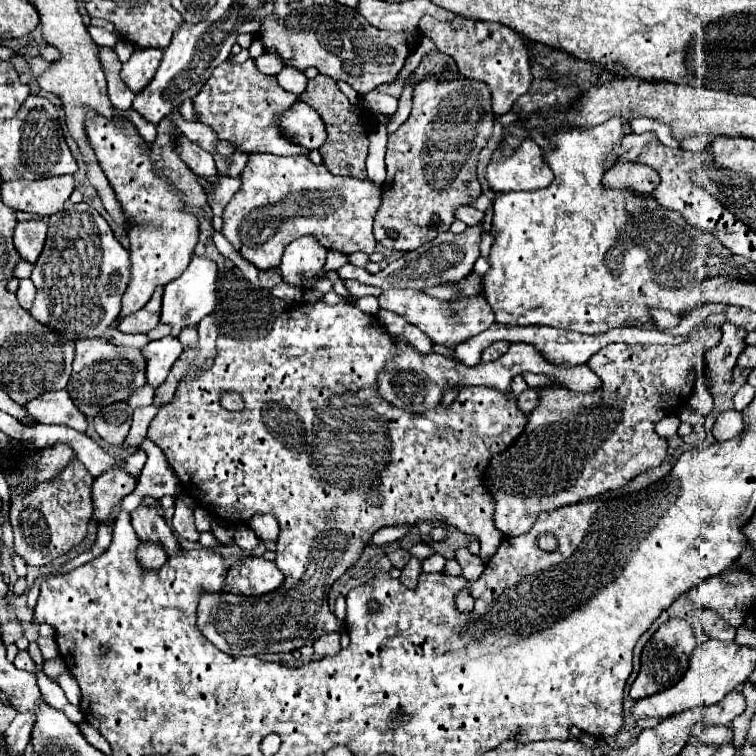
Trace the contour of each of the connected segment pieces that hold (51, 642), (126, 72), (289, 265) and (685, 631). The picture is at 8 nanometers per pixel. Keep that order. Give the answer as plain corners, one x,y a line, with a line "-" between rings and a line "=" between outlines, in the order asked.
39,636
39,638
37,638
37,644
39,644
39,650
41,650
41,654
43,654
45,660
59,656
55,638
51,638
51,636
47,636
47,638
45,638
45,636
=
145,48
131,54
131,58
123,64
121,80
127,84
127,88
133,94
139,94
155,76
159,62
163,58
163,52
157,48
=
301,236
293,240
281,258
281,278
287,284
297,284
301,278
317,276
323,270
327,248
315,236
=
669,618
665,624
661,624
643,648
641,670
639,670
637,680
633,682
631,698
641,700
641,698
653,696
653,694
657,694
661,690
667,690
673,684
677,684
683,678
683,674
687,672
689,660
691,660
691,654
693,654
695,648
697,648
697,632
695,632
695,626
689,620

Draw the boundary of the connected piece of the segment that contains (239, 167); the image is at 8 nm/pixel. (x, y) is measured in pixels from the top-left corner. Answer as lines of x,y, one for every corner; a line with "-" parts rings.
237,150
229,160
229,176
237,176
237,174
241,174
243,172
243,168
245,168
245,164
247,164
247,154
245,152
241,152
241,150

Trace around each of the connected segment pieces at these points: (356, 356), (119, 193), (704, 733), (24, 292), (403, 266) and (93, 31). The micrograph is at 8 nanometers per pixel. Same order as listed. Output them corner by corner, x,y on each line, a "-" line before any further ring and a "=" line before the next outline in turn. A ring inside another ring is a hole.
325,302
295,304
295,306
287,308
285,314
281,314
281,318
275,320
271,332
265,338
241,340
241,338
231,338
231,336
221,334
217,338
217,356
213,360
213,366
207,370
193,370
191,374
185,374
177,386
173,400
169,404
161,406
157,416
151,420
147,436
163,450
169,466
175,470
175,474
179,478
181,490
197,492
199,498
203,500
203,504
207,506
207,510
213,516
225,520
227,524
235,524
235,520
247,522
255,514
271,514
279,520
279,526
281,526
281,534
277,538
277,564
275,564
275,560
269,562
261,556
249,556
249,558
245,558
229,568
225,592
231,592
231,594
205,594
205,596
201,596
201,602
197,608
197,626
203,632
203,636
211,644
215,644
221,652
227,652
231,656
259,656
259,654
265,654
265,646
285,646
285,652
293,652
293,650
299,650
301,646
313,644
315,638
319,638
321,634
325,634
331,628
333,628
333,632
339,632
343,628
343,622
329,610
327,592
331,590
331,584
347,568
351,568
359,560
359,556
361,556
363,548
369,544
369,538
373,536
373,532
377,532
383,526
413,524
413,522
421,522
421,520
439,520
439,522
449,524
465,534
475,534
479,538
479,544
481,544
479,558
483,562
487,562
497,552
497,546
501,544
503,534
493,526
493,502
489,502
489,494
485,494
485,486
481,486
481,470
485,470
485,466
493,454
501,452
505,446
509,446
509,442
513,442
513,438
517,438
517,434
521,434
521,430
527,424
525,414
517,408
513,394
503,394
503,392
497,392
497,390
487,388
487,386
463,386
451,406
437,404
437,408
427,410
423,414
409,414
403,408
389,404
385,398
381,398
377,394
379,372
393,358
395,358
395,344
393,344
391,336
385,332
385,328
381,326
374,315
363,312
356,304
345,303
334,306
329,306
-
223,392
237,392
245,402
243,410
239,410
239,412
225,410
219,402
=
89,110
85,116
85,132
129,222
131,280
123,298
123,318
143,308
157,286
163,286
185,272
199,238
199,220
195,214
185,210
185,194
179,192
169,178
157,174
155,160
149,156
149,142
143,140
131,120
107,120
95,110
-
125,186
129,186
129,190
125,190
=
697,724
693,726
693,736
697,736
699,740
713,744
713,746
721,746
733,740
733,730
727,726
705,726
705,724
=
23,278
23,280
19,280
17,300
19,300
21,308
29,310
29,308
31,308
31,302
33,302
33,298
35,298
35,286
33,286
33,282
31,282
29,278
=
471,226
461,234
443,232
433,242
429,242
429,244
425,244
413,252
407,252
399,260
391,262
379,274
369,274
365,268
357,268
353,264
345,264
343,268
337,270
337,274
343,280
353,278
353,280
359,280
361,284
377,286
381,290
389,290
389,288
425,290
425,288
431,288
431,286
443,284
443,282
459,282
463,278
467,278
475,260
479,258
479,242
481,242
481,226
=
89,28
89,34
93,40
97,40
99,46
115,46
119,42
119,36
105,28

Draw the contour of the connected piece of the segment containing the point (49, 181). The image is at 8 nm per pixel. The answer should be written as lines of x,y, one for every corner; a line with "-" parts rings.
51,176
41,180
9,180
1,186
3,202
13,210
51,216
61,212
75,188
73,176

